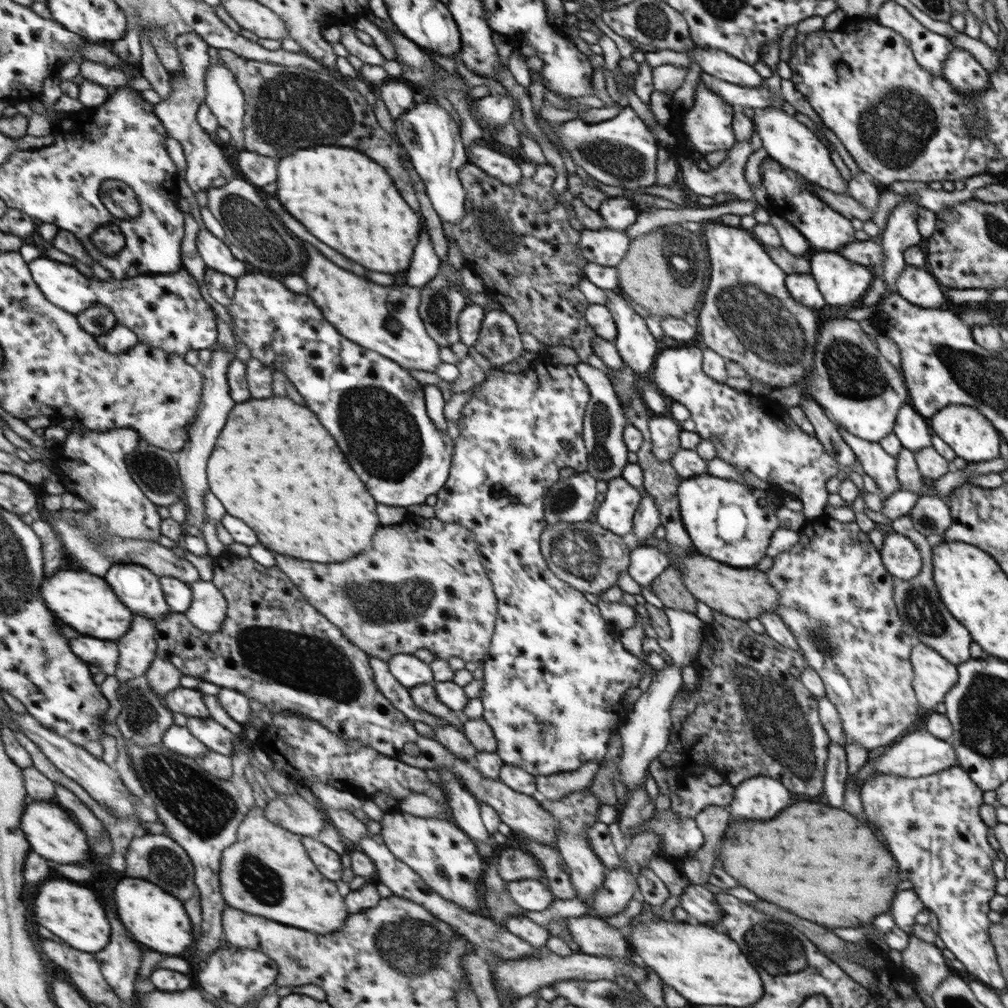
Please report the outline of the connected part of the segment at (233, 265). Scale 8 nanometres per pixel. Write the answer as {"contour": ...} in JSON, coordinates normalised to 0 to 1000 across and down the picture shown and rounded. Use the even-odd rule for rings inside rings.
{"contour":[[[200,227],[196,237],[196,246],[198,251],[205,260],[207,266],[212,266],[222,272],[228,272],[234,277],[244,273],[244,260],[236,258],[230,248],[228,248],[227,240],[216,236],[214,232],[208,228]]]}

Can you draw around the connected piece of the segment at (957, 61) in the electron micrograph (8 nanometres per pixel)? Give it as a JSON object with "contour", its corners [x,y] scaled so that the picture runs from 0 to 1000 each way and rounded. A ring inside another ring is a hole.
{"contour":[[[947,47],[937,60],[935,73],[944,83],[944,91],[952,93],[954,99],[958,95],[962,97],[978,91],[983,79],[974,63],[962,52],[952,47]]]}

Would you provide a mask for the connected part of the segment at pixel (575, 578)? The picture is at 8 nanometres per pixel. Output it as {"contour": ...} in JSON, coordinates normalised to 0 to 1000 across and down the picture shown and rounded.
{"contour":[[[584,515],[574,519],[554,517],[542,522],[536,531],[536,546],[550,571],[575,587],[593,591],[611,581],[613,569],[621,567],[625,560],[625,544],[619,534]]]}

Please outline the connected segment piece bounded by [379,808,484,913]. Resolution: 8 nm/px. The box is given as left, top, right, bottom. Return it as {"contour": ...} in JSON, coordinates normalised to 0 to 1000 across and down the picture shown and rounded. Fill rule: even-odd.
{"contour":[[[394,802],[381,806],[376,815],[378,830],[392,851],[415,866],[427,882],[466,906],[474,903],[472,877],[480,863],[478,849],[470,843],[470,835],[456,823],[455,818],[437,812],[417,812]]]}

